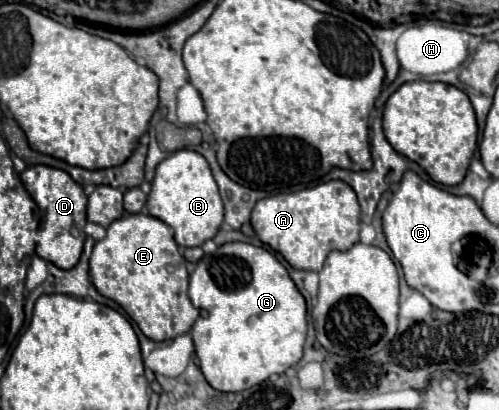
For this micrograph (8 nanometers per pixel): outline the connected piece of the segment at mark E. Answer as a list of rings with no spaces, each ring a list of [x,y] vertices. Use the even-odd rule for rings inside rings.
[[[126,214],[106,228],[106,236],[94,244],[90,276],[96,290],[118,302],[150,340],[172,340],[188,332],[198,318],[198,308],[190,304],[186,292],[186,260],[178,250],[172,228],[150,214]]]

